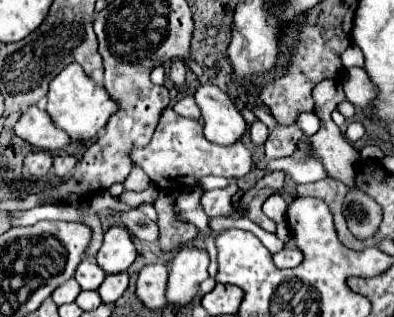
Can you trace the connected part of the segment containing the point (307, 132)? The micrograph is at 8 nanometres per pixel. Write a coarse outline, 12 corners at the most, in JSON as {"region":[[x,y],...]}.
{"region":[[313,112],[299,114],[295,124],[306,137],[315,134],[320,121]]}

